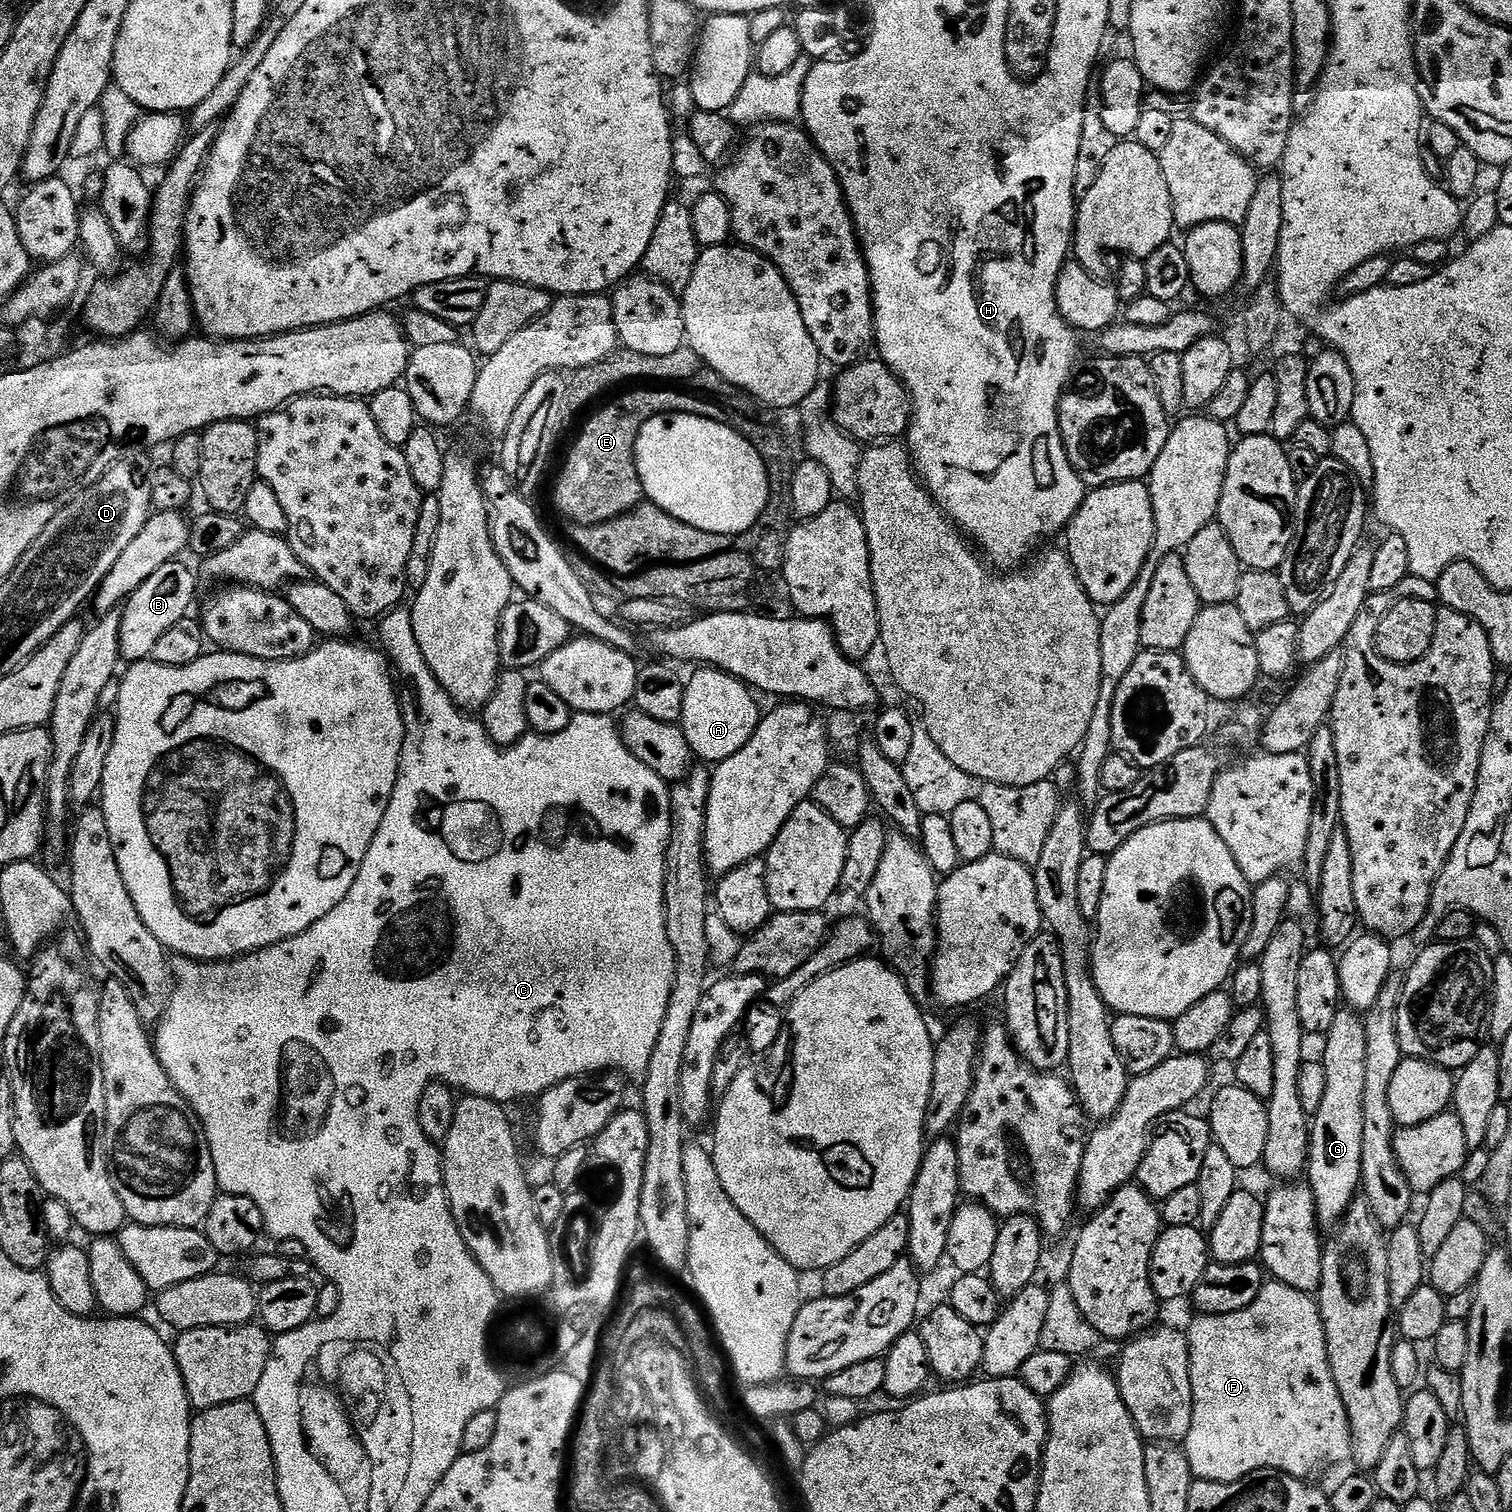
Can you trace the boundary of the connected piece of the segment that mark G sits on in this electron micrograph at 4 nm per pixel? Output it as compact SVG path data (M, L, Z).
M1342 1010L1328 1027L1326 1039L1328 1041L1324 1044L1324 1056L1322 1055L1326 1070L1326 1094L1310 1124L1306 1183L1312 1188L1313 1198L1316 1200L1316 1219L1321 1225L1332 1226L1348 1211L1362 1188L1362 1090L1366 1086L1366 1030L1361 1013Z

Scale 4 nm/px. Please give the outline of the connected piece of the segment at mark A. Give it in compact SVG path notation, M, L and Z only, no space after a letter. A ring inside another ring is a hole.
M700 666L695 669L696 672L692 677L687 677L684 686L684 701L682 702L682 714L680 715L680 727L684 730L684 737L688 739L689 746L692 747L693 753L700 756L709 765L715 766L721 764L726 758L738 754L746 742L756 733L756 728L760 725L762 708L756 705L757 697L753 689L741 680L736 680L728 672L721 672L719 668L709 668Z

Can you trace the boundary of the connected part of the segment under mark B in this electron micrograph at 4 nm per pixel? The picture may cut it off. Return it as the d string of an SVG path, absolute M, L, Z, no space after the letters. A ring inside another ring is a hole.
M181 562L166 563L125 601L121 611L122 626L119 628L120 657L125 663L149 659L159 638L187 617L185 615L196 594L196 578Z

